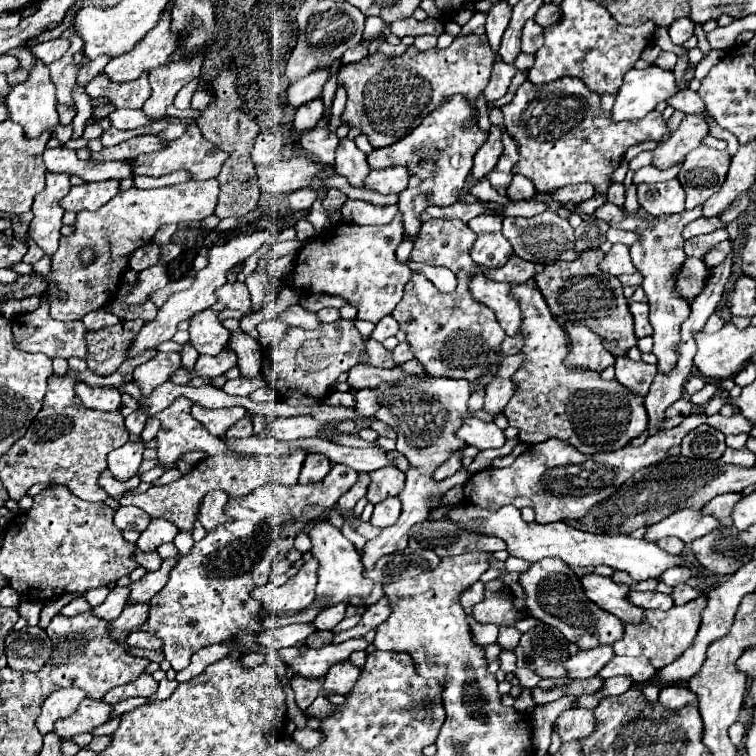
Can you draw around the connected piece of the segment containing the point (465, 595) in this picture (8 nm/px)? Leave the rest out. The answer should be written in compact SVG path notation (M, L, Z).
M482 582L472 584L468 590L464 590L464 592L460 594L460 604L462 604L462 608L472 608L472 606L478 604L480 600L484 600L484 584L482 584Z

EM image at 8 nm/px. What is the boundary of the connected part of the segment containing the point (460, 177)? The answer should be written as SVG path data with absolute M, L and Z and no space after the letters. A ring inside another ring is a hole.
M450 96L444 100L442 106L438 106L434 112L430 112L414 132L400 138L398 142L372 150L368 154L368 164L371 169L384 168L392 164L404 164L410 174L410 184L400 194L398 210L404 218L404 230L416 238L416 232L420 230L420 212L424 212L428 206L440 206L436 200L446 200L448 204L454 204L460 196L460 190L464 186L466 176L472 170L472 158L476 150L488 140L488 130L478 128L478 124L466 126L468 120L474 116L472 106L468 104L466 96Z

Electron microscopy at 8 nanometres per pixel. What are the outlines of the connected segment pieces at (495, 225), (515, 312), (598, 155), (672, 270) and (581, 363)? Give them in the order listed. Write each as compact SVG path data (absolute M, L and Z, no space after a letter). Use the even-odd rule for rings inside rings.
M477 216L468 222L472 232L476 232L476 242L470 248L470 258L484 268L500 268L514 254L512 244L502 236L500 216Z
M478 268L468 282L468 290L476 302L494 310L496 320L504 328L506 336L518 334L520 308L518 308L516 300L512 300L512 296L508 296L508 292L510 292L508 282L494 282L494 280L486 278L484 274L480 274L480 268Z
M572 76L540 86L526 80L516 90L514 100L502 106L502 114L506 132L516 142L520 154L512 172L532 180L538 192L590 182L598 194L604 194L610 186L612 172L624 160L630 146L646 140L660 140L666 134L666 122L656 110L640 120L612 122L610 114L600 110L600 96Z
M696 206L694 210L686 210L680 214L672 214L666 220L660 218L650 218L648 228L636 228L634 232L640 234L640 238L632 244L630 256L632 264L636 266L638 272L644 274L642 288L648 296L650 304L650 324L654 328L654 354L658 358L658 370L670 372L670 368L676 364L676 348L678 348L678 336L680 336L680 324L688 318L690 314L690 304L676 292L676 274L680 272L682 264L686 262L684 248L678 246L682 244L682 228L702 216L702 206Z
M574 324L566 326L570 338L570 352L564 360L566 366L586 368L594 372L602 372L612 366L614 356L602 346L602 340L596 338L588 328L576 328Z

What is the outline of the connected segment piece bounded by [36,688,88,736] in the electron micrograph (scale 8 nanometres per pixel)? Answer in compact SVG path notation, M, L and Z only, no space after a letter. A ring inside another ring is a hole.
M64 688L48 696L42 704L40 716L36 718L36 728L40 730L40 734L46 736L48 732L52 732L54 720L58 720L60 716L70 716L84 698L88 698L88 694L80 688Z

